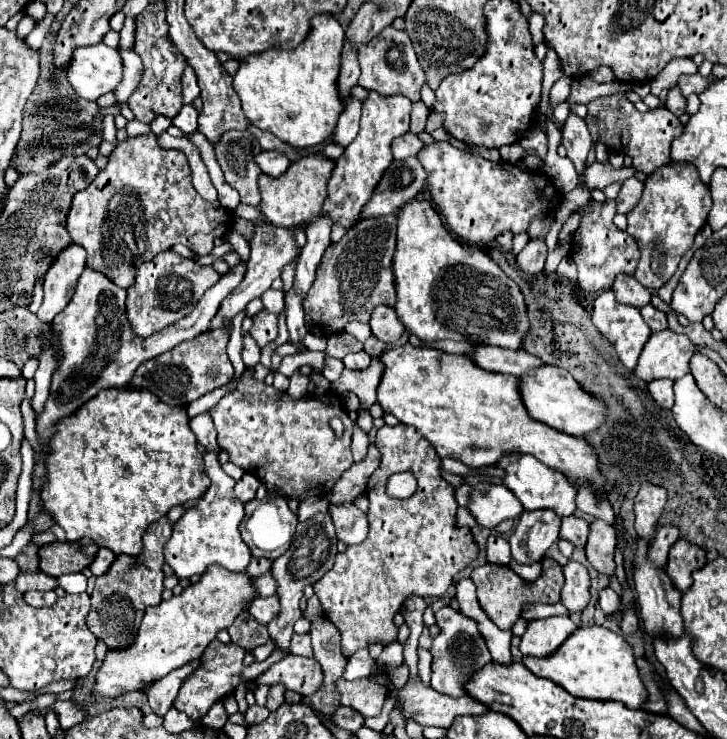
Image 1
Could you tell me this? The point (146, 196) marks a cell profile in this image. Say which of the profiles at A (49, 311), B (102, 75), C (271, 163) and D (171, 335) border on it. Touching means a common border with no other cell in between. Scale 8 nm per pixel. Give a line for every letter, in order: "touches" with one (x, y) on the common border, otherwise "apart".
A: touches (84, 249)
B: apart
C: apart
D: touches (107, 276)

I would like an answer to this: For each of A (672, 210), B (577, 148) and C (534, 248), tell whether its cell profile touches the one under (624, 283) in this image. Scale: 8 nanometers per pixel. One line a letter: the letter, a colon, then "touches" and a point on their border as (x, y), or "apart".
A: touches (641, 283)
B: apart
C: apart

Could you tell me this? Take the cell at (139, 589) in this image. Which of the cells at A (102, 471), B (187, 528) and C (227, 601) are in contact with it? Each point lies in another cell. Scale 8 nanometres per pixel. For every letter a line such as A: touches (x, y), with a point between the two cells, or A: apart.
A: touches (141, 539)
B: touches (165, 543)
C: touches (137, 629)

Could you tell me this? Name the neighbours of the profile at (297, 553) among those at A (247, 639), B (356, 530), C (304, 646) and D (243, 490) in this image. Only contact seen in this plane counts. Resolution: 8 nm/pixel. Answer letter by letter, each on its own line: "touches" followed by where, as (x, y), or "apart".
A: touches (268, 631)
B: touches (334, 526)
C: touches (289, 641)
D: apart

